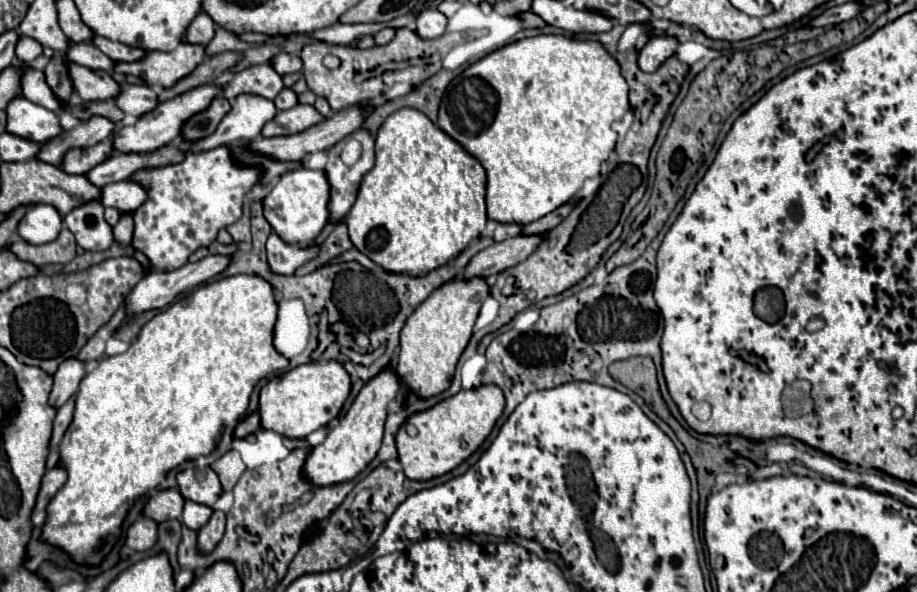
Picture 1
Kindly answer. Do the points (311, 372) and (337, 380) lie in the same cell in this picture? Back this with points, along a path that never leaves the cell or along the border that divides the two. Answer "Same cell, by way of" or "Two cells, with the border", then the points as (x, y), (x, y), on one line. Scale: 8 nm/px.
Same cell, by way of (338, 376)

